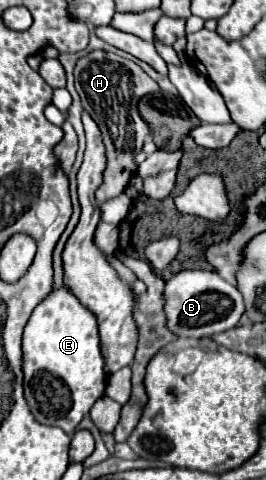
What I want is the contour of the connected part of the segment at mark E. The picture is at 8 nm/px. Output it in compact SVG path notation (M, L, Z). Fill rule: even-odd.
M66 287L52 291L30 313L22 333L22 373L24 397L34 419L42 425L60 427L68 435L104 395L106 375L96 319L66 293Z

